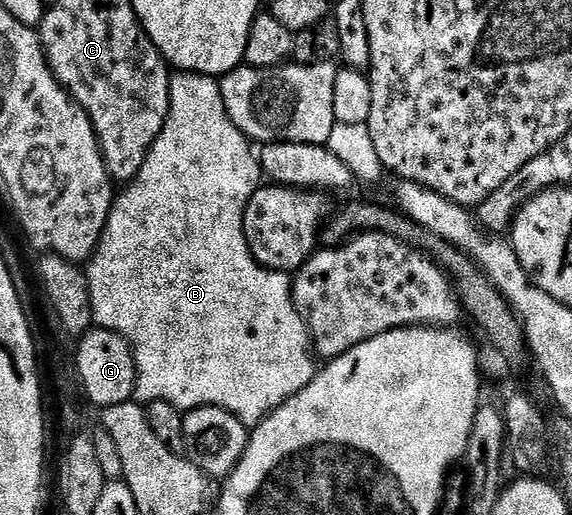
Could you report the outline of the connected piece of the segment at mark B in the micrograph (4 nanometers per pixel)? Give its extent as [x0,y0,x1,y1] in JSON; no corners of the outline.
[85,73,317,428]

